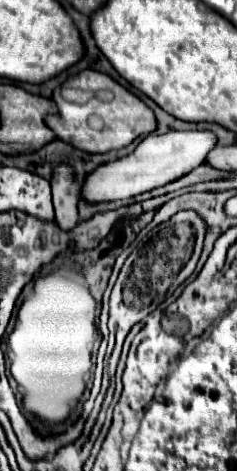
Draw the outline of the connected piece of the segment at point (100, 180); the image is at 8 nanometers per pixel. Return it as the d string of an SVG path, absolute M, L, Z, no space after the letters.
M194 129L194 131L168 131L164 135L146 135L140 145L126 157L116 159L98 167L94 173L86 177L82 185L82 197L98 203L98 201L116 201L130 199L140 193L146 193L154 187L162 187L170 181L176 181L202 165L208 153L216 147L218 137L210 129Z

